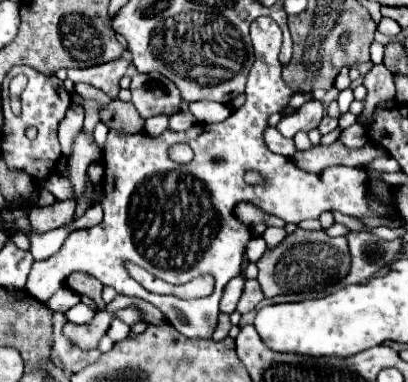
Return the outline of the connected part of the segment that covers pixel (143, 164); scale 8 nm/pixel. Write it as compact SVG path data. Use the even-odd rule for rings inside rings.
M258 17L250 25L250 39L254 47L254 63L248 75L246 83L246 103L236 109L226 121L222 123L196 123L190 129L182 133L174 133L166 129L160 135L148 135L148 133L132 133L124 135L122 131L108 131L108 139L102 147L102 163L104 163L104 179L102 179L102 209L104 209L104 221L96 227L90 229L76 229L70 233L70 237L64 241L62 249L54 253L52 257L44 261L36 261L32 265L32 271L28 275L26 291L40 302L46 302L52 295L62 287L62 283L74 271L82 271L92 277L96 277L100 283L110 285L116 289L120 295L128 297L138 297L162 311L166 321L176 327L182 335L188 339L212 339L214 329L218 325L218 303L222 297L222 291L226 283L240 275L240 253L244 251L246 243L252 237L250 227L240 223L240 219L234 213L236 203L256 203L256 207L264 209L270 215L282 217L286 223L300 223L304 219L318 219L322 211L340 211L344 215L352 217L370 217L372 213L366 209L366 199L364 199L364 183L368 183L368 175L364 169L354 169L354 167L328 167L320 173L308 173L296 167L292 159L284 155L272 153L264 139L262 131L268 127L266 119L272 113L280 113L284 107L288 107L290 97L294 95L288 85L282 81L282 63L278 61L280 53L280 43L282 43L282 31L280 27L270 19L270 17ZM184 141L192 147L194 159L188 165L178 165L168 157L168 147ZM248 169L260 171L266 175L266 185L256 185L250 187L242 181L244 173ZM124 261L134 261L136 265L144 267L150 271L154 277L172 283L172 285L182 285L192 281L194 277L200 275L214 275L216 287L210 297L204 299L194 299L194 301L180 301L174 295L154 295L146 291L142 285L134 283L134 279L128 275L124 269ZM176 309L182 311L186 317L186 323L178 321Z

